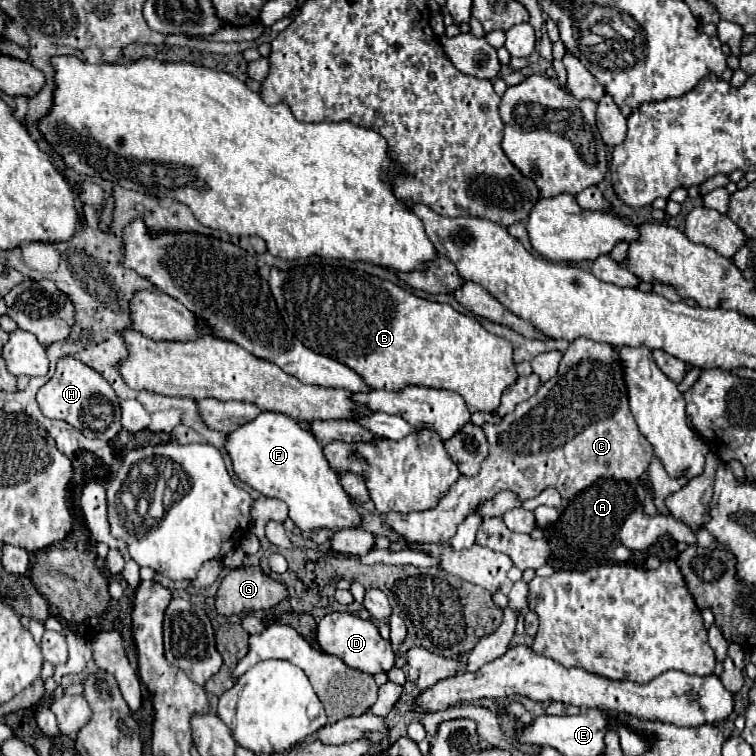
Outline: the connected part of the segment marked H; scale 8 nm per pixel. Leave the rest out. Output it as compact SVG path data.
M74 357L58 361L54 377L38 391L38 405L50 419L62 419L90 439L112 441L120 431L120 403L108 381Z

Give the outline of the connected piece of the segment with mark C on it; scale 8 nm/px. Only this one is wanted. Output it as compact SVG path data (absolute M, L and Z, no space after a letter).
M580 337L570 343L560 361L558 373L550 381L542 383L534 397L520 403L510 415L502 419L502 423L486 423L482 427L490 441L490 455L484 459L478 475L462 475L434 509L414 513L388 513L384 515L384 521L408 541L444 543L456 533L456 527L464 521L464 517L476 511L476 505L480 501L492 499L498 491L504 489L514 491L520 499L532 499L546 487L556 487L564 499L572 499L576 493L590 487L590 483L594 483L596 479L638 481L646 473L646 467L652 463L654 453L648 439L638 431L636 423L630 423L630 419L628 391L622 361L618 359L616 349L608 343L596 343Z

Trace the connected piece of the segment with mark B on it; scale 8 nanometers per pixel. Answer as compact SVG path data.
M298 265L292 271L270 271L270 291L286 327L308 349L328 355L354 369L372 389L402 391L408 385L456 391L468 405L470 413L494 413L502 399L502 391L518 379L512 359L514 347L508 339L488 333L476 317L462 315L450 305L432 303L412 295L410 291L368 275L346 265Z

